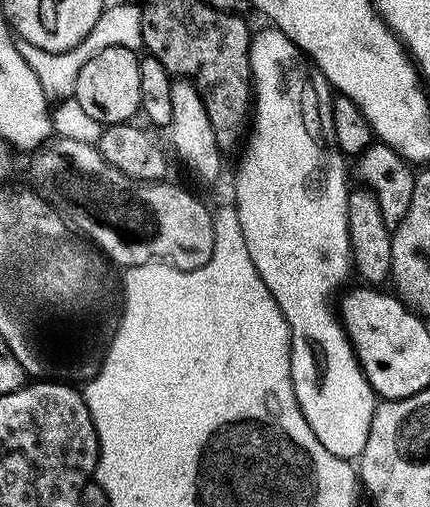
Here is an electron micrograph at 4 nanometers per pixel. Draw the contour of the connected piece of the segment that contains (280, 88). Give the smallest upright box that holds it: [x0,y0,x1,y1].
[233,25,377,461]

